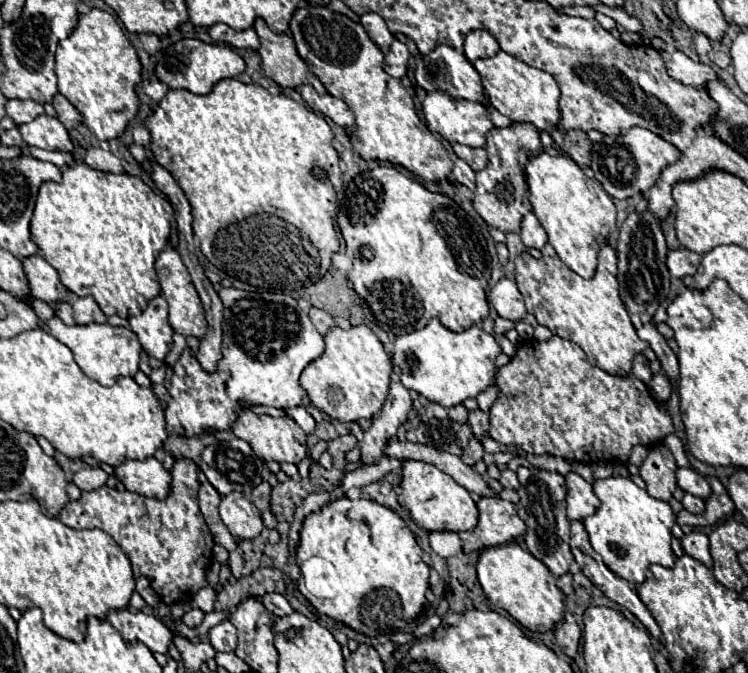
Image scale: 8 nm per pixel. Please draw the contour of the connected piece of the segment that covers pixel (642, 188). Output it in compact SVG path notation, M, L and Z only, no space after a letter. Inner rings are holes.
M630 128L626 134L604 136L600 142L592 144L592 172L600 186L616 200L626 200L636 194L642 194L654 186L664 166L676 162L680 152L644 128Z

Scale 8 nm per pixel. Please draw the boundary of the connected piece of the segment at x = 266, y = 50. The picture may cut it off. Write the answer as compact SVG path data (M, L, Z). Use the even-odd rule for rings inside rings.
M262 18L254 22L254 30L260 38L262 70L268 78L272 78L282 88L296 88L302 84L310 84L318 94L324 94L326 88L308 68L308 64L298 56L296 44L286 34L274 34Z

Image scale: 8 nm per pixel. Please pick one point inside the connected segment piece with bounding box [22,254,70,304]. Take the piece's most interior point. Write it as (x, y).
(44, 284)

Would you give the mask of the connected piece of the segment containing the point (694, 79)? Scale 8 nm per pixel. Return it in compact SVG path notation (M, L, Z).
M678 50L660 52L660 56L668 68L668 74L686 86L694 86L694 88L702 90L708 82L718 80L718 74L710 66L706 66L702 62L694 62Z

